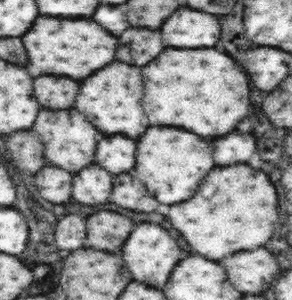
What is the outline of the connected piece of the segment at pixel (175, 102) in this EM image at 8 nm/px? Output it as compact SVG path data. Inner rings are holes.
M165 49L157 59L153 59L143 69L145 81L145 95L143 95L143 109L151 125L163 127L181 127L185 131L199 133L201 137L221 137L237 129L237 123L247 117L251 95L249 95L249 79L229 55L219 53L215 49Z

